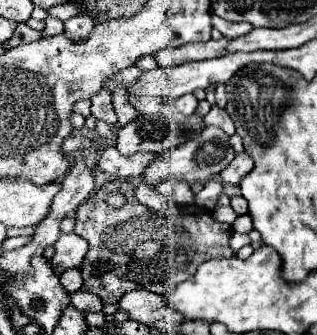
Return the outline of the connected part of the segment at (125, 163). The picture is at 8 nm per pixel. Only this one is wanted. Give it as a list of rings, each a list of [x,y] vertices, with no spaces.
[[[107,144],[107,174],[111,178],[121,178],[121,180],[133,180],[137,178],[143,168],[153,160],[153,154],[133,154],[125,156],[119,154],[115,144]]]

